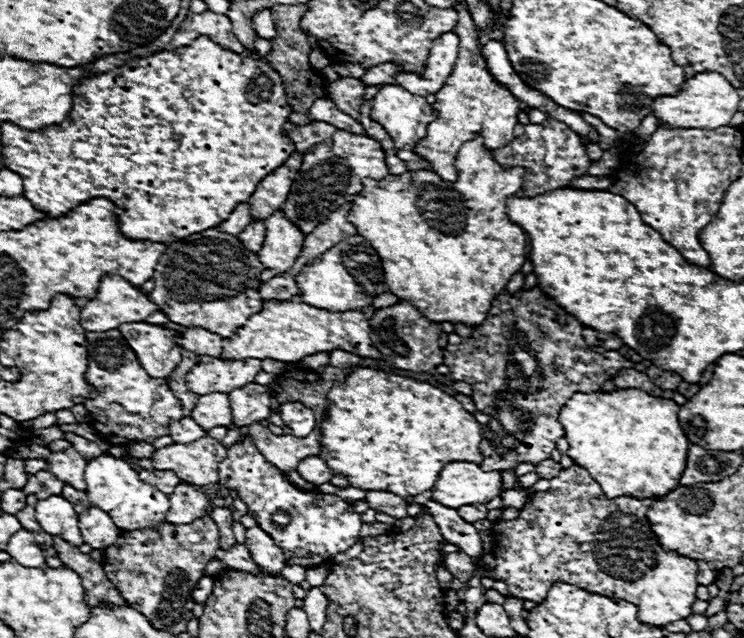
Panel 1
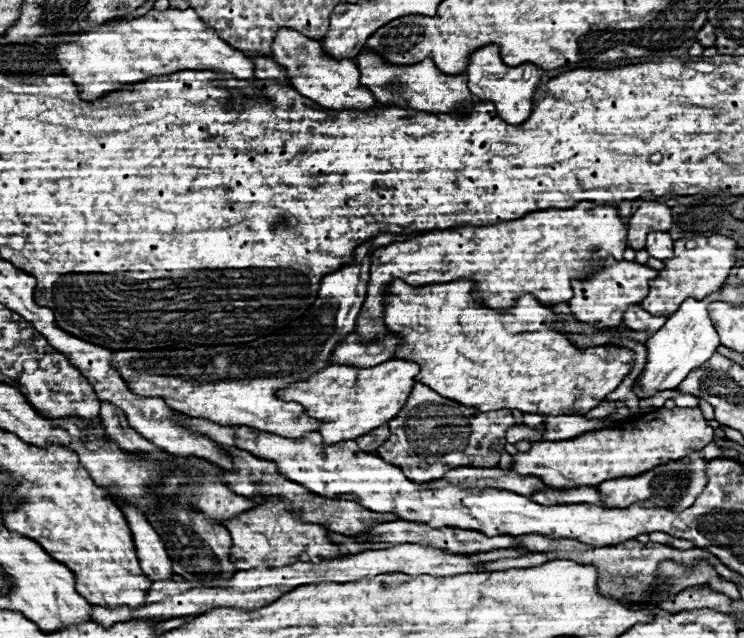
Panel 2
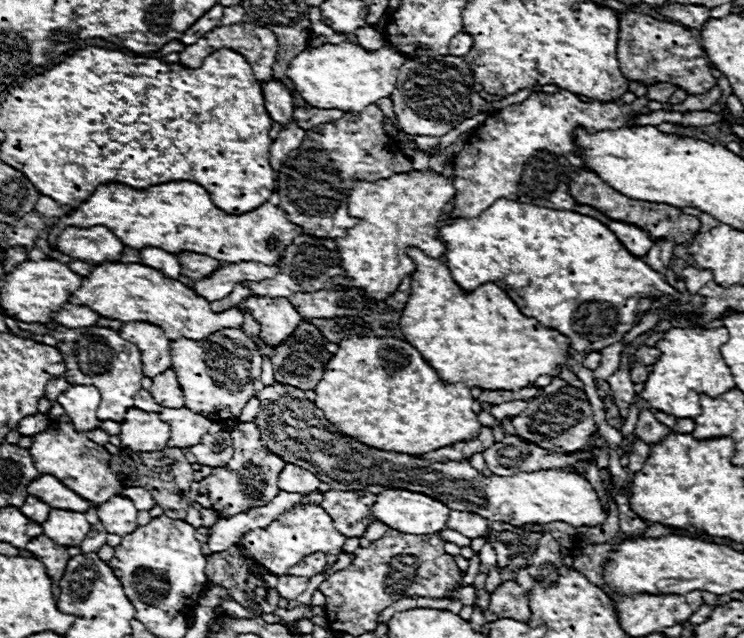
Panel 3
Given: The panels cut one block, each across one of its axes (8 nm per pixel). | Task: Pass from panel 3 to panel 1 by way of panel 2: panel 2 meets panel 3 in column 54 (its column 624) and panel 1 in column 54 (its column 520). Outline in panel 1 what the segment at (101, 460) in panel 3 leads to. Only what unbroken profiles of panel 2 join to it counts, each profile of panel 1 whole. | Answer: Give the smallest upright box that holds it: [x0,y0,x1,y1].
[46,448,86,490]

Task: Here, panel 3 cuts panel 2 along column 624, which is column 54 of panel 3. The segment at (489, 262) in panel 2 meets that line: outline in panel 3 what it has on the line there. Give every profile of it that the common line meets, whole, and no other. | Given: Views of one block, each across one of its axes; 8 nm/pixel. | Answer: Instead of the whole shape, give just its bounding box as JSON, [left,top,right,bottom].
[48,180,302,266]

